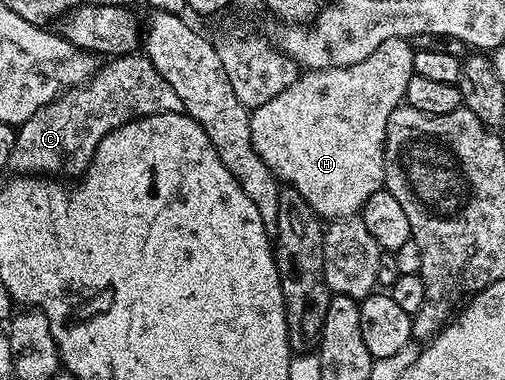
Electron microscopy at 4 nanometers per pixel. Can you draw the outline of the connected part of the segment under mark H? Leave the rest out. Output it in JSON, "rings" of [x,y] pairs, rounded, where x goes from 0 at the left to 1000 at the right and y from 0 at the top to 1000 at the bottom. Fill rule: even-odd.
{"rings":[[[766,100],[766,111],[758,111],[758,121],[750,121],[750,132],[743,132],[743,142],[735,142],[727,153],[719,153],[719,163],[703,163],[703,174],[679,174],[677,179],[630,179],[626,184],[604,184],[590,197],[584,216],[576,216],[576,226],[568,226],[568,237],[560,237],[560,247],[545,247],[545,258],[537,258],[537,268],[521,268],[521,279],[499,287],[493,308],[497,311],[497,374],[505,384],[505,395],[513,405],[513,416],[521,416],[521,426],[529,426],[529,437],[549,461],[550,476],[558,487],[584,497],[592,511],[600,511],[600,521],[616,542],[616,553],[624,553],[628,566],[646,582],[657,584],[677,579],[681,568],[703,568],[721,547],[727,521],[735,521],[735,511],[756,503],[762,489],[762,355],[766,353],[766,311],[774,311],[774,300],[782,287],[796,282],[802,239],[806,237],[806,216],[814,216],[818,203],[818,139],[820,118],[810,105],[798,100]]]}

